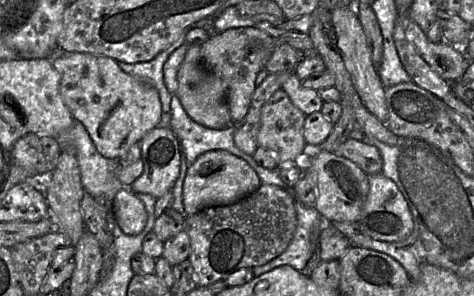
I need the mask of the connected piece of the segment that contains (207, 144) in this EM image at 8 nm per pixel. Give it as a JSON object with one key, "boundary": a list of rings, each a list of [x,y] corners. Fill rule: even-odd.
{"boundary":[[[176,94],[171,96],[171,120],[170,128],[175,133],[179,140],[181,151],[184,154],[187,163],[192,164],[200,155],[212,150],[225,150],[234,156],[244,160],[258,175],[262,184],[276,185],[281,188],[288,188],[281,179],[277,170],[269,170],[258,165],[253,156],[248,155],[238,149],[234,142],[234,135],[236,132],[235,125],[229,125],[224,129],[212,129],[205,127],[189,117],[184,110],[178,96]]]}

